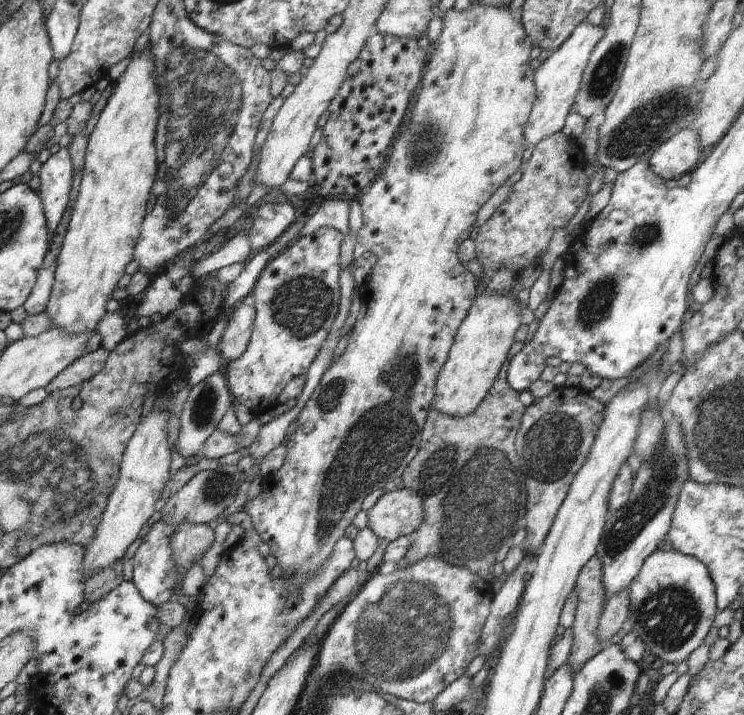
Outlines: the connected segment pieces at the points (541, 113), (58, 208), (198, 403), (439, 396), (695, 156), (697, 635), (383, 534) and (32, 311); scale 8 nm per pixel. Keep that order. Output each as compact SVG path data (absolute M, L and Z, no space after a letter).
M585 18L572 31L569 38L537 68L534 75L537 90L536 100L532 105L528 124L523 131L527 147L531 144L537 145L541 140L563 129L569 110L573 107L576 95L580 90L582 73L589 61L589 56L594 47L600 42L600 39L605 35L604 26L605 23L594 26L586 21Z
M66 147L54 149L48 160L46 160L46 162L41 166L39 174L41 187L38 194L40 195L43 204L44 216L46 217L47 227L50 232L50 240L55 226L60 224L60 219L62 218L66 207L69 205L70 189L72 186L74 171L75 168L72 164L69 150Z
M219 370L202 380L202 382L195 384L191 388L182 410L180 410L180 428L176 440L177 452L188 459L200 454L204 442L218 429L218 423L232 403L233 398L229 392L226 376L220 373Z
M512 293L478 295L461 322L448 358L437 376L432 407L448 417L473 413L508 360L508 350L515 341L516 331L522 323L529 324L534 318L534 313L527 306L521 306Z
M682 129L663 142L649 158L650 168L663 179L677 179L688 172L692 172L703 160L705 154L701 149L698 133L694 129Z
M657 549L646 558L645 563L628 586L630 595L630 614L636 618L632 631L641 638L646 649L656 658L664 662L679 664L688 659L690 654L704 642L704 638L710 628L716 614L720 610L717 608L717 598L715 584L708 572L708 568L697 558L682 554L678 551L665 552Z
M403 487L386 492L376 504L367 510L368 526L380 540L396 540L400 536L412 537L419 526L425 524L425 504L419 492Z
M49 250L42 266L38 270L37 282L30 291L26 302L22 308L30 316L36 316L45 312L46 305L49 301L52 283L54 282L54 273L57 265L56 254Z

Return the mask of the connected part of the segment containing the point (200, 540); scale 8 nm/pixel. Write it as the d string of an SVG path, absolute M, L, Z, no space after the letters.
M182 523L170 534L170 546L176 566L179 568L179 582L192 566L192 562L199 562L214 542L214 529L206 523Z

